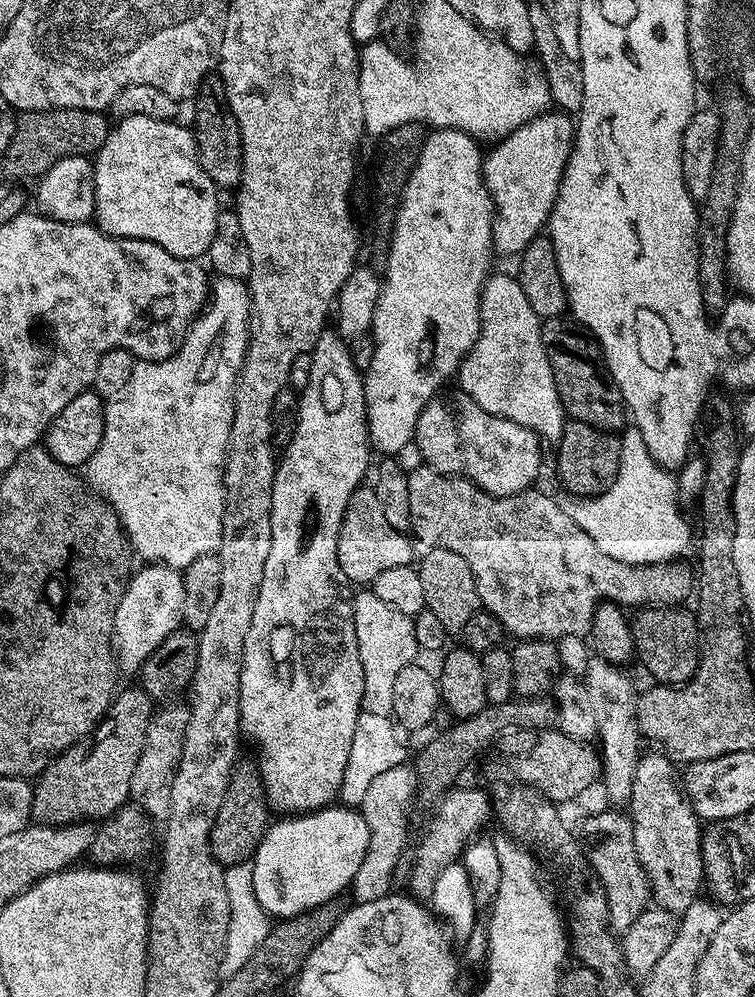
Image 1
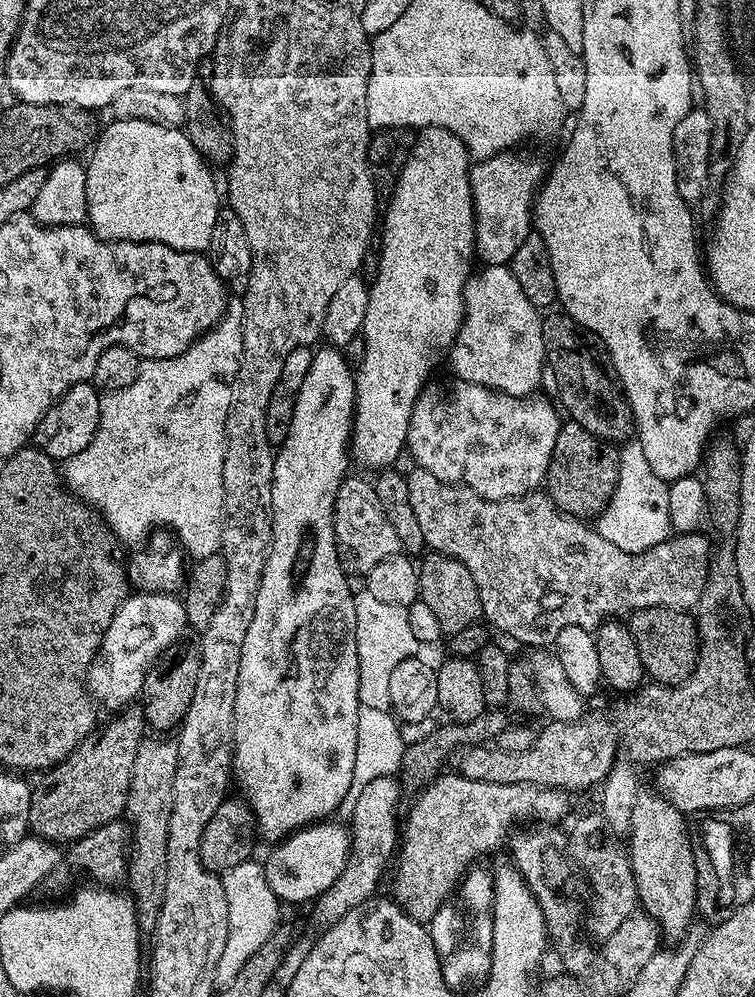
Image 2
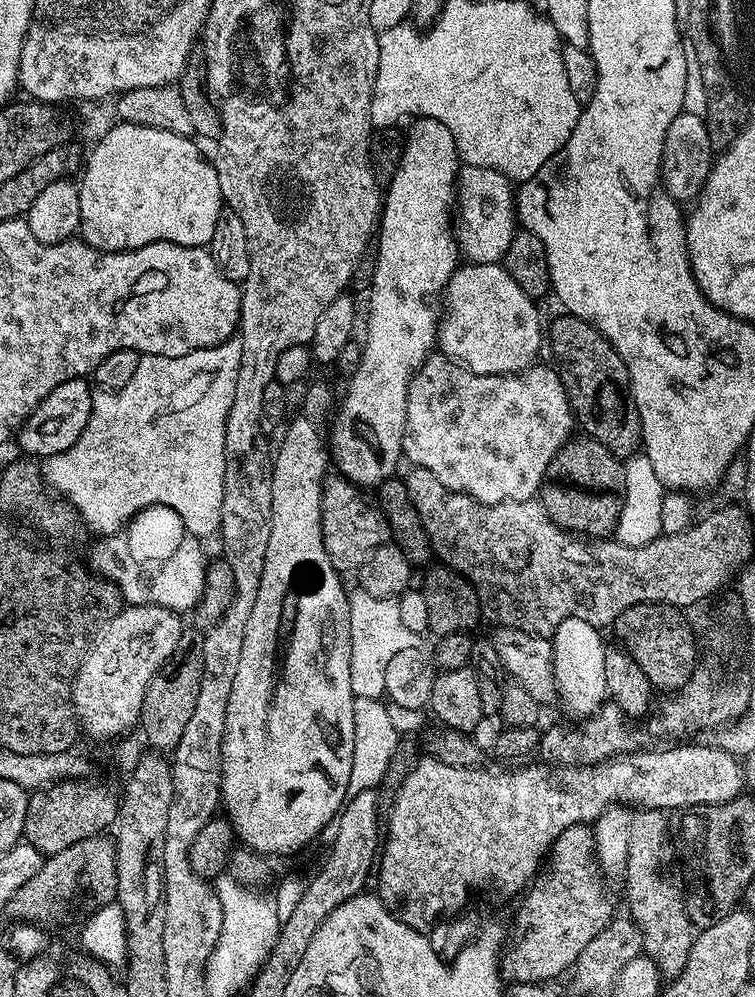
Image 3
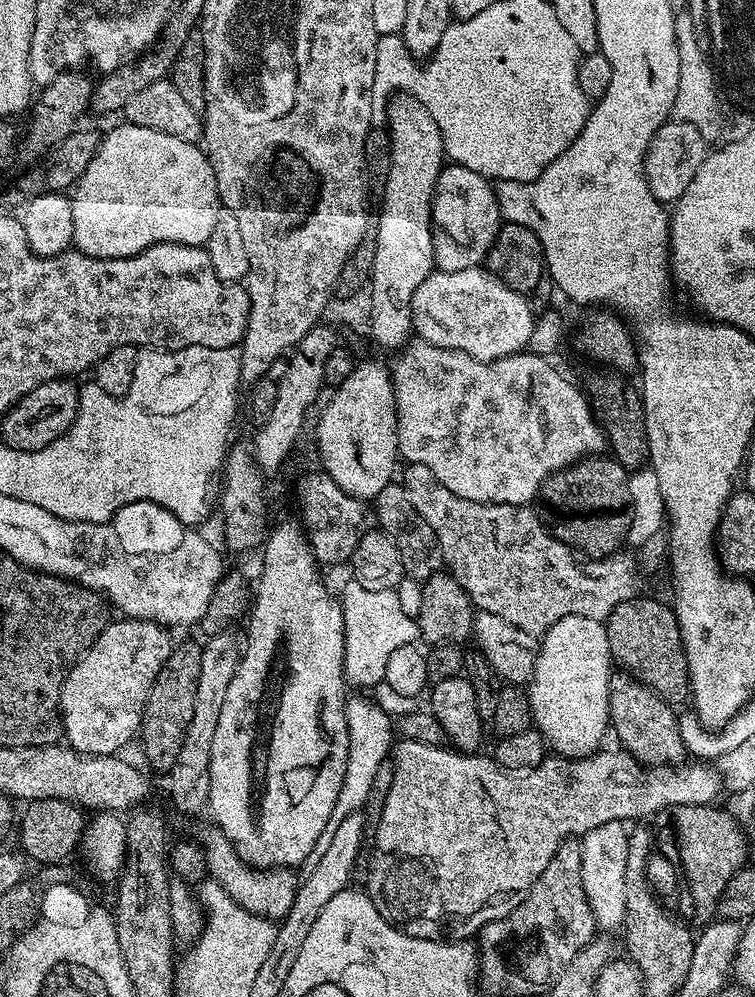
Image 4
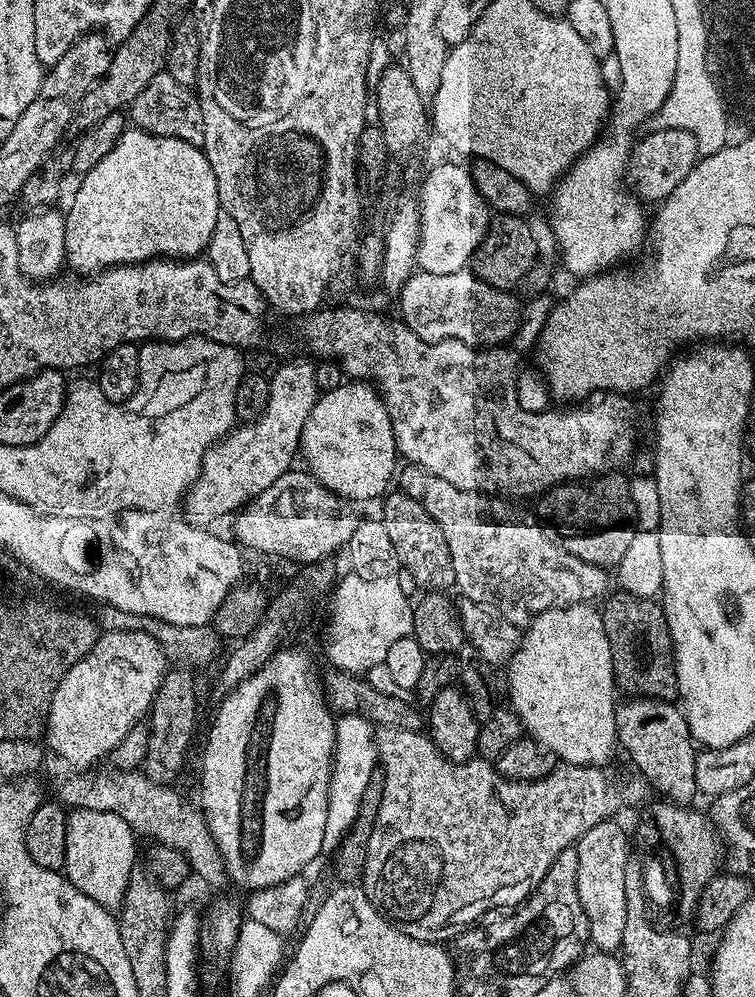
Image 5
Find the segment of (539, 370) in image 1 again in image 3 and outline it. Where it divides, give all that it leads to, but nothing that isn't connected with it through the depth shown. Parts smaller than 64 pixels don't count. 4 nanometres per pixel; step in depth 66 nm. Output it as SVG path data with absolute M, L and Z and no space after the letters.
M465 263L463 266L457 267L456 273L453 274L453 276L450 278L450 282L448 285L444 287L443 293L442 293L442 301L444 300L444 312L442 308L442 315L439 317L438 320L438 348L443 355L447 356L449 360L455 360L456 363L464 365L464 367L469 368L471 372L474 374L486 374L487 376L510 376L513 374L519 374L524 371L525 368L533 367L534 361L532 360L535 358L536 355L540 352L540 344L542 348L542 324L540 328L540 312L538 309L536 309L537 301L533 299L533 297L527 296L526 293L522 290L522 286L518 286L518 282L514 282L514 278L510 278L510 274L507 272L507 270L504 268L503 263L499 264L470 264Z

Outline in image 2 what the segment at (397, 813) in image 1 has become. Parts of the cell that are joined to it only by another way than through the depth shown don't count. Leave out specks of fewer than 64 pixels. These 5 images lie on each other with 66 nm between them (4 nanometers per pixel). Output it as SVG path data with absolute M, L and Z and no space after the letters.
M393 777L374 778L374 782L359 785L352 804L352 824L350 835L352 838L352 851L348 853L348 861L338 874L334 886L326 889L321 896L316 897L311 905L312 916L320 926L337 924L350 910L362 906L377 895L376 887L384 876L384 871L389 871L390 861L398 852L398 816L396 820L396 807L402 797L401 785Z

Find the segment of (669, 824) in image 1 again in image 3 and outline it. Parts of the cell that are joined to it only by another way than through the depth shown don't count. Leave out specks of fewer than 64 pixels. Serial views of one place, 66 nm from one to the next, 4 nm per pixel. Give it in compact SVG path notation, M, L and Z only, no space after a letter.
M641 808L630 818L630 850L626 854L626 870L622 877L624 896L628 899L627 915L638 926L644 939L643 955L656 964L661 977L674 978L682 974L694 927L688 917L688 904L678 881L672 877L672 836L668 833L668 820L663 811Z

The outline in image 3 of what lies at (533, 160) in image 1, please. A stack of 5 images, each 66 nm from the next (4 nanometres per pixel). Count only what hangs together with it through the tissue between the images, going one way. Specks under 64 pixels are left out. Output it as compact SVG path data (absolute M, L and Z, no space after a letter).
M464 164L456 176L454 212L454 235L459 255L470 264L501 263L518 231L513 181L496 170Z

